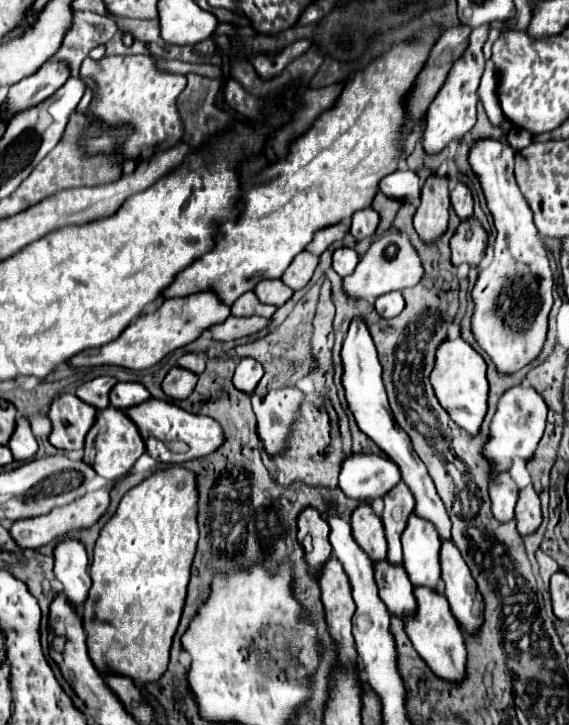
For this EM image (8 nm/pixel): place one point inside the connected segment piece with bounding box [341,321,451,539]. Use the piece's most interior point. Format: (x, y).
(364, 392)

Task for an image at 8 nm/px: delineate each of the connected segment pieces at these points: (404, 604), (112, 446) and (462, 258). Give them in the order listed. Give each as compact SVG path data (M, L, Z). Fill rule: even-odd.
M387 559L375 563L375 581L379 585L379 595L389 607L391 615L405 617L415 611L413 585L403 565L393 565Z
M105 407L97 413L95 425L89 429L85 437L85 461L95 469L97 475L105 477L107 481L117 481L119 477L125 477L135 461L145 453L143 439L129 417L115 407Z
M475 221L471 225L459 225L455 235L451 237L451 261L455 267L467 263L471 267L479 267L487 247L487 233Z

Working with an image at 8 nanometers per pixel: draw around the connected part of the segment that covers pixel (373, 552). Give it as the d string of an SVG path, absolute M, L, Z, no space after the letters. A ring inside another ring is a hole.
M361 503L353 511L351 527L353 527L353 537L357 539L359 547L365 549L365 553L369 553L373 561L387 557L387 547L385 547L385 535L383 535L381 519L373 513L369 503Z

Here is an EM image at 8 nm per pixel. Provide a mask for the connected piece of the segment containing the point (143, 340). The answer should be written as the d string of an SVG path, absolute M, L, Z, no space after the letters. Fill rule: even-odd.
M191 295L185 299L169 299L163 301L161 307L157 307L153 313L139 315L129 327L111 343L105 343L97 349L81 351L81 355L75 355L69 359L71 367L99 367L99 365L119 365L125 369L141 371L149 369L155 363L159 363L167 353L191 343L197 339L205 327L223 321L229 317L229 307L221 307L213 295Z

